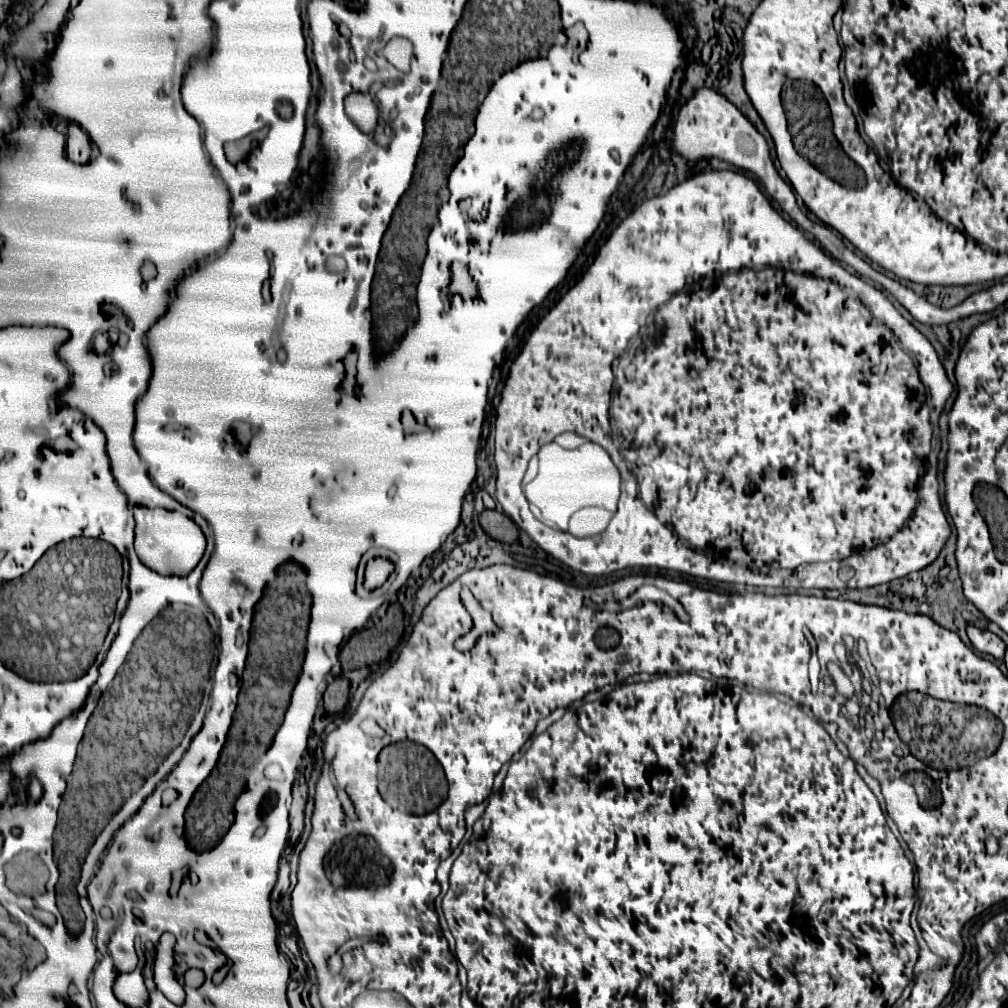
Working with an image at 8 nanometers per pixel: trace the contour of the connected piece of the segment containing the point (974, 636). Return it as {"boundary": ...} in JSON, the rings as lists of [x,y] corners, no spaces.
{"boundary":[[[968,626],[968,638],[970,638],[972,646],[974,646],[978,652],[990,654],[990,656],[994,656],[996,660],[1002,660],[1002,658],[1004,658],[1006,646],[1004,646],[1004,642],[1002,642],[996,634],[992,634],[992,632],[988,632],[988,630],[980,630],[980,628],[976,628],[976,626]]]}

